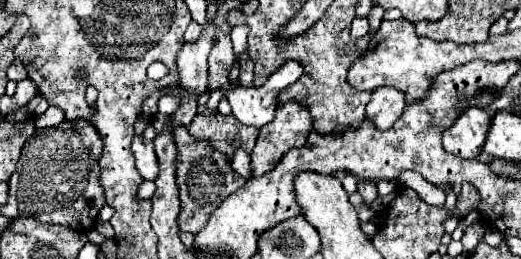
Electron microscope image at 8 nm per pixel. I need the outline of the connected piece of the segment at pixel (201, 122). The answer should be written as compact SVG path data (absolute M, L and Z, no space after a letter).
M209 108L197 114L193 122L187 126L187 130L195 138L209 140L227 158L231 158L237 148L245 148L247 152L251 152L259 134L257 128L243 126L231 114L223 116L217 110L209 110Z

